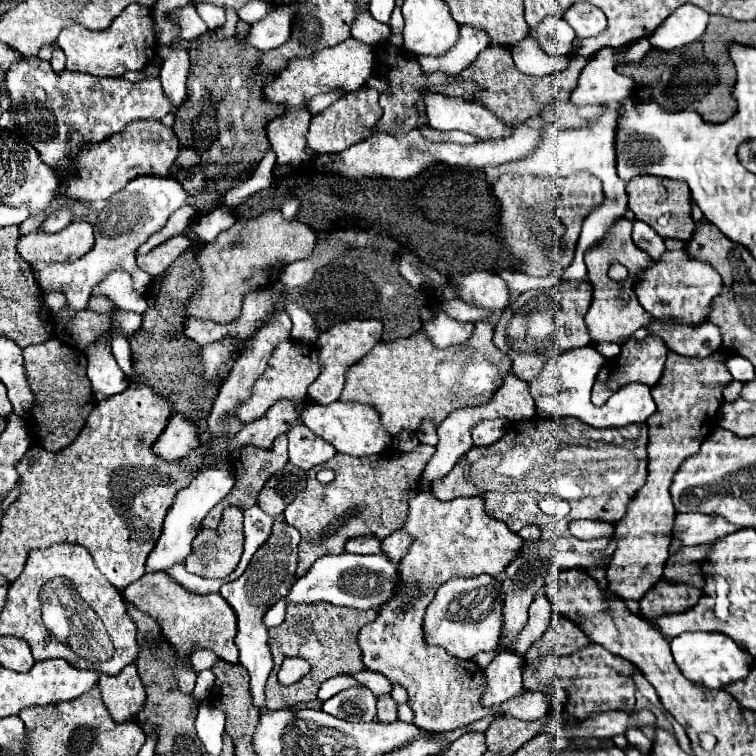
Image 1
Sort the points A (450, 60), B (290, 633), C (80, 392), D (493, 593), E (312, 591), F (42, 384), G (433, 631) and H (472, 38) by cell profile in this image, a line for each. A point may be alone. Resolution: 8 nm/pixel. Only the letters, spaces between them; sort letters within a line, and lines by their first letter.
A H
B
C F
D G
E

